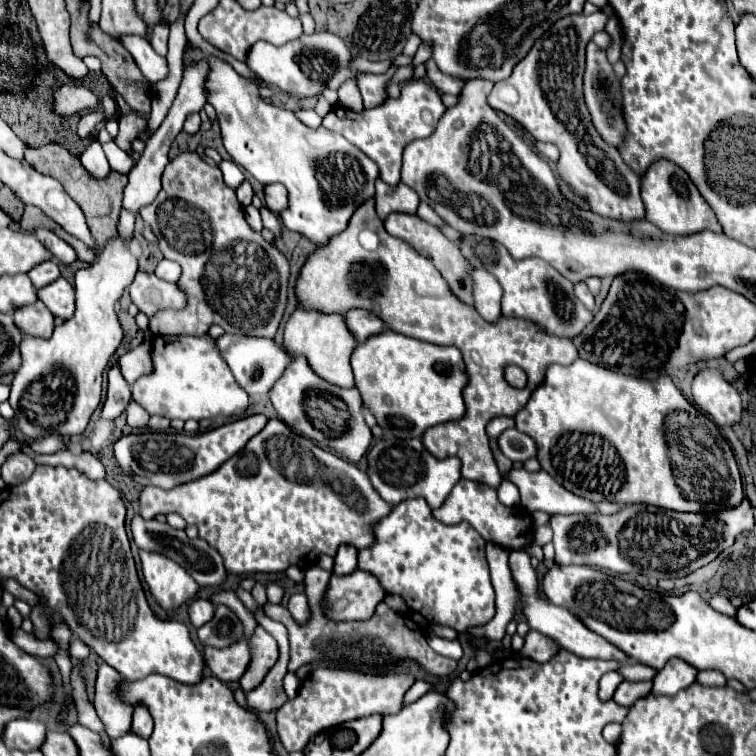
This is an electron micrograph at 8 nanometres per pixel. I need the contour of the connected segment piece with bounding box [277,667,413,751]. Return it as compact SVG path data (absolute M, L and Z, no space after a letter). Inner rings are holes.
M319 667L303 679L297 697L277 709L277 733L287 751L303 751L319 731L363 719L367 715L389 715L401 711L401 699L413 685L411 675L365 675L349 669Z

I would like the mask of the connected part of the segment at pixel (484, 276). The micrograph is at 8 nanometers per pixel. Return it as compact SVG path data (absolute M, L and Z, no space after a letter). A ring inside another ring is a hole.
M471 269L469 275L473 281L473 301L477 313L485 321L495 321L501 315L501 297L503 297L499 281L485 269Z

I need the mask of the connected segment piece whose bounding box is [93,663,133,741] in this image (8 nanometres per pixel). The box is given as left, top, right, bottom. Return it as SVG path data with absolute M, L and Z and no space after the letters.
M107 663L99 665L93 707L105 727L105 735L111 741L119 739L119 735L125 735L131 729L131 715L133 715L133 709L127 703L121 703L119 695L115 693L115 685L119 681L121 675L113 667L109 667Z

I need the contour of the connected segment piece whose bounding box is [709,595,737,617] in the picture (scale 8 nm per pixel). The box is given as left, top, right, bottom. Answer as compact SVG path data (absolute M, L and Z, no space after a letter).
M717 595L717 597L713 597L711 601L709 601L709 605L715 609L715 611L719 611L719 613L723 613L723 615L735 615L735 607L729 603L729 599L727 597L721 597L721 595Z

